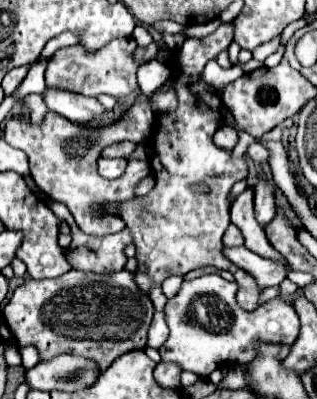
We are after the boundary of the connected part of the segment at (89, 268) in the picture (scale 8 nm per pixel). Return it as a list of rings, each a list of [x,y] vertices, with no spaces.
[[[53,200],[53,202],[49,202],[49,208],[51,208],[59,218],[63,218],[63,220],[69,224],[69,228],[71,228],[73,242],[71,242],[71,246],[69,246],[69,250],[67,250],[67,260],[69,260],[71,268],[83,270],[83,272],[99,272],[99,274],[103,274],[103,272],[120,271],[124,268],[128,260],[123,253],[124,249],[133,243],[131,232],[127,227],[113,235],[107,235],[105,237],[91,236],[91,234],[85,234],[85,232],[75,224],[75,220],[73,220],[73,216],[71,216],[71,212],[69,212],[69,208],[67,208],[65,204],[59,204],[59,202]]]

